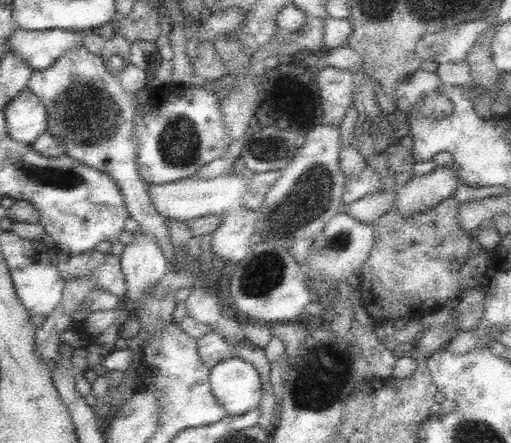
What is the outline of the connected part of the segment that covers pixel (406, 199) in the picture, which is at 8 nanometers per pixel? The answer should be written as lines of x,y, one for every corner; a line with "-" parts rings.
447,165
437,166
424,175
413,175
404,185
395,188
394,209
405,217
431,209
453,195
458,181
454,168

